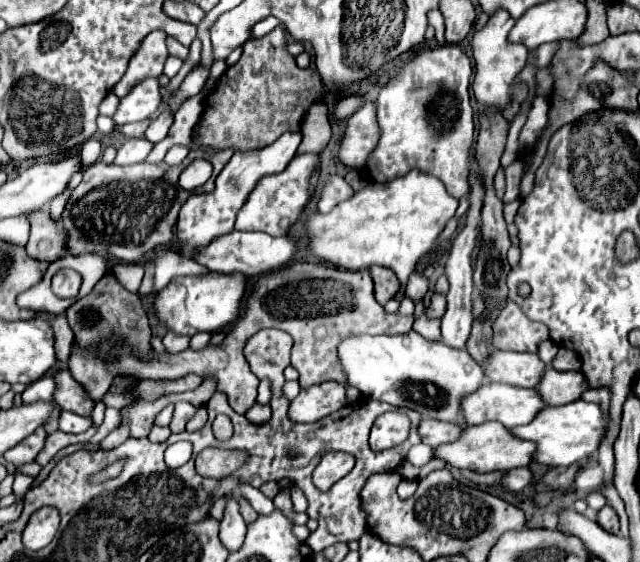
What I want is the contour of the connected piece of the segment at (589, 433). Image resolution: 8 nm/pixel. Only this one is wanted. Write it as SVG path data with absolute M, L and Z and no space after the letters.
M579 399L561 407L547 407L529 425L511 429L511 433L521 439L537 443L535 461L549 467L557 467L557 465L569 467L597 455L597 449L609 429L609 421L611 421L609 411L603 411L597 403L587 403Z

